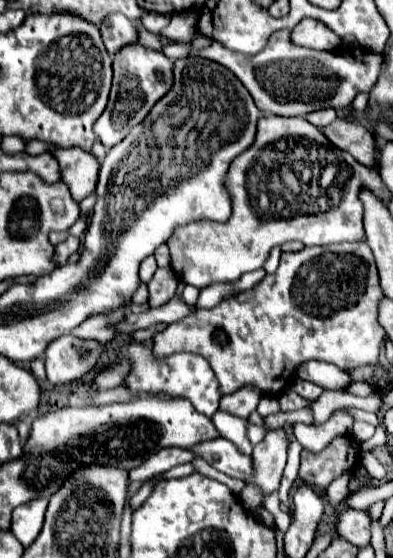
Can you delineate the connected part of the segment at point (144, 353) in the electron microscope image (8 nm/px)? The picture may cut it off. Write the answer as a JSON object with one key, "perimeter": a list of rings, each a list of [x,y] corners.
{"perimeter":[[[130,341],[126,345],[120,347],[118,357],[110,363],[118,363],[120,359],[128,359],[130,361],[130,371],[124,377],[124,387],[130,391],[132,397],[140,397],[140,395],[158,395],[158,393],[166,393],[170,397],[184,397],[190,399],[194,409],[202,415],[214,415],[214,411],[220,405],[220,391],[218,391],[218,379],[210,367],[210,363],[194,353],[176,353],[164,359],[158,359],[152,353],[152,347],[146,343],[138,343],[138,341]]]}

